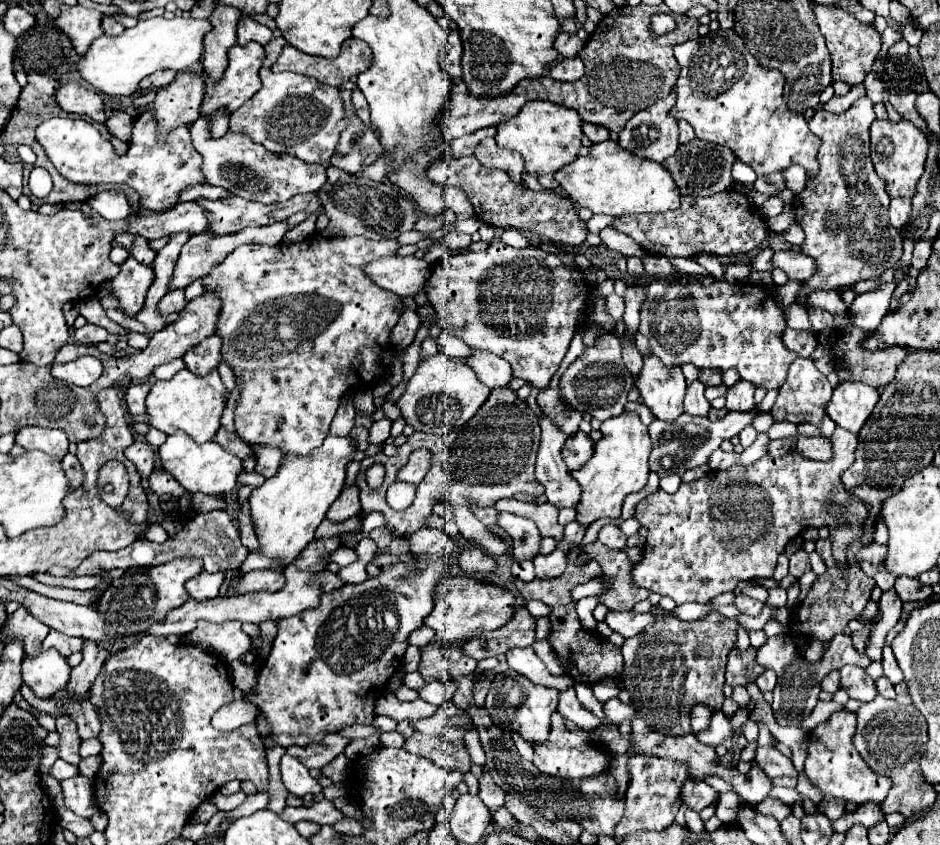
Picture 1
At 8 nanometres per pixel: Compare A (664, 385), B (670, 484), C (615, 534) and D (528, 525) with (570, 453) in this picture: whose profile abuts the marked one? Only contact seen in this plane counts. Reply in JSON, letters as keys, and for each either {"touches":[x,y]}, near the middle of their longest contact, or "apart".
{"A":"apart","B":"apart","C":"apart","D":"apart"}

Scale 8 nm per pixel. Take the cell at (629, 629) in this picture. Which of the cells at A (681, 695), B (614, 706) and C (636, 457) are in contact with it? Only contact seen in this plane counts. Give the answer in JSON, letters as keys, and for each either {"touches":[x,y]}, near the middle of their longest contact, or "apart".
{"A":{"touches":[635,635]},"B":"apart","C":"apart"}

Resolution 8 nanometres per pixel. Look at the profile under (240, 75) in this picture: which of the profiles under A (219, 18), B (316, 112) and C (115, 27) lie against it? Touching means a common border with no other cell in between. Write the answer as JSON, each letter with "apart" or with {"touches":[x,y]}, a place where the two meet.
{"A":{"touches":[224,68]},"B":{"touches":[254,94]},"C":"apart"}

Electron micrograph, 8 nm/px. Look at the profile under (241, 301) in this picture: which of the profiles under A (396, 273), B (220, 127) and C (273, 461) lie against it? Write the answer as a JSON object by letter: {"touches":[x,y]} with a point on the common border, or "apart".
{"A":{"touches":[374,281]},"B":"apart","C":{"touches":[271,447]}}

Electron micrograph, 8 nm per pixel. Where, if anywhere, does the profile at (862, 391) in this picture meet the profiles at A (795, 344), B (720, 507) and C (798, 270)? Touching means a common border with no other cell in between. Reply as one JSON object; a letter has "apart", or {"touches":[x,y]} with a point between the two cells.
{"A":"apart","B":{"touches":[846,429]},"C":"apart"}

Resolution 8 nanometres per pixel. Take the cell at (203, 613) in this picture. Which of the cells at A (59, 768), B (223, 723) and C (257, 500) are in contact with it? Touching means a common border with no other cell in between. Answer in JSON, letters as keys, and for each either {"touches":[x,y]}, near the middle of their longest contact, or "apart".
{"A":"apart","B":"apart","C":{"touches":[299,553]}}

